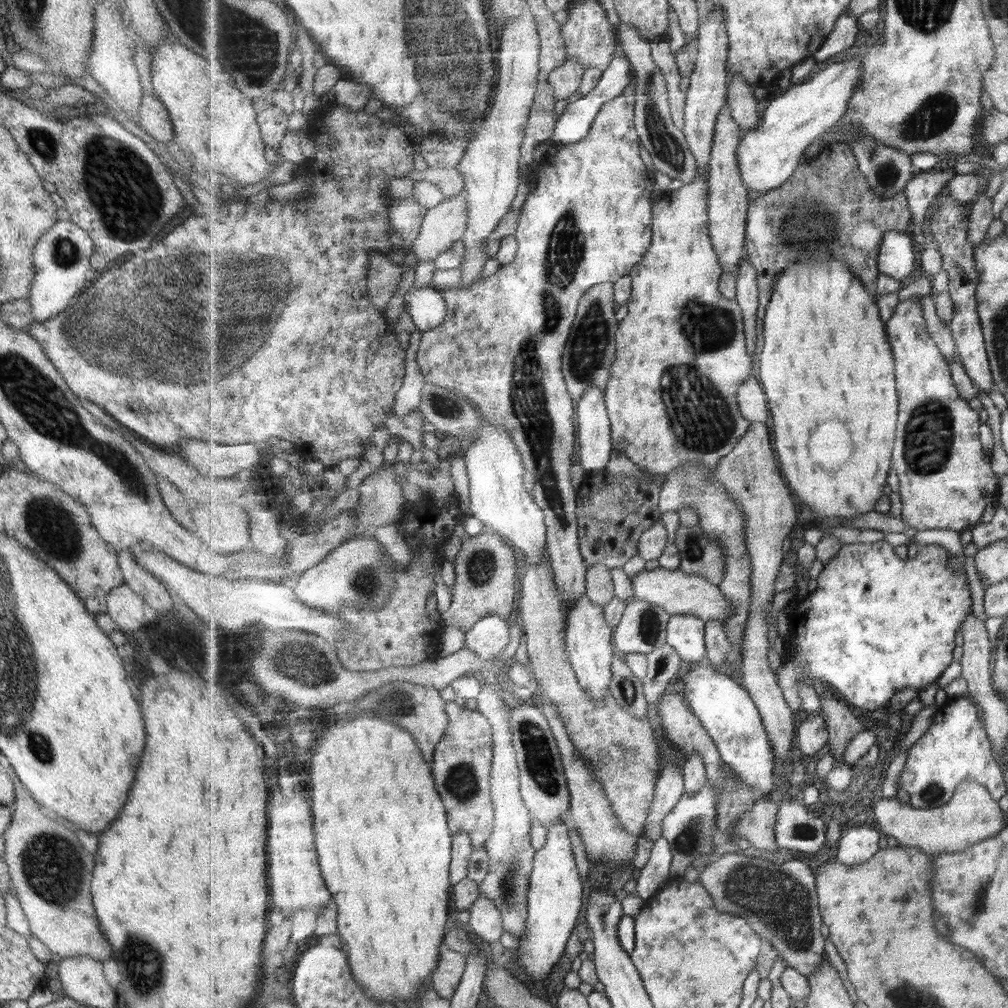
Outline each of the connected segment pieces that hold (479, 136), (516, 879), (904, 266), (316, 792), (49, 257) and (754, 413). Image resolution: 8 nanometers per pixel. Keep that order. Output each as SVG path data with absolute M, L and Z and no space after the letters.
M527 10L521 16L510 18L503 29L500 48L497 53L499 66L499 80L497 90L492 101L492 106L487 112L484 125L476 132L474 139L468 144L466 153L461 163L457 166L459 174L465 180L465 200L467 200L467 208L469 208L470 223L465 237L463 237L464 252L462 276L462 286L460 288L468 289L474 282L481 280L481 272L483 266L487 264L490 256L487 250L487 242L497 230L497 226L511 211L513 202L517 198L519 192L519 170L521 170L521 144L525 138L525 126L530 119L530 112L537 94L538 82L540 79L540 48L541 39L540 32L537 30L537 23L531 10Z
M481 680L481 693L475 698L476 710L481 712L494 732L494 759L492 764L491 792L496 808L496 828L492 838L486 842L485 848L490 856L490 871L488 877L480 884L482 893L497 905L504 918L504 929L521 939L527 933L529 916L528 892L530 879L534 869L534 860L538 851L532 845L533 816L526 807L520 790L520 767L516 748L513 746L513 729L511 729L511 714L513 714L514 699L511 689L507 692L495 688L486 680Z
M887 231L878 259L880 272L900 281L916 273L915 260L919 260L919 256L915 249L913 238L905 232Z
M363 710L355 711L349 716L347 722L337 722L329 728L325 728L323 736L316 740L313 760L311 760L311 778L309 789L313 798L314 824L317 831L317 850L321 857L321 870L328 889L334 896L338 906L339 936L347 944L348 960L353 966L353 972L357 980L361 980L364 989L369 988L368 995L376 1001L393 1002L393 998L401 1000L413 1000L422 990L429 985L430 976L436 971L441 955L440 948L445 938L445 926L449 918L449 890L451 890L450 867L451 867L451 844L454 837L448 823L448 810L441 800L440 792L437 792L432 765L429 764L414 739L406 728L401 728L393 722L387 722L375 712Z
M69 220L57 221L41 235L32 254L34 279L27 298L35 322L43 323L69 308L71 300L96 278L98 272L89 264L93 253L89 236Z
M757 370L747 379L738 390L738 404L741 414L752 423L769 422L769 404L767 394L758 377Z

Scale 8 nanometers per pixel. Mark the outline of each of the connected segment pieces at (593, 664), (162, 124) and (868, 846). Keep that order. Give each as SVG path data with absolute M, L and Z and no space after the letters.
M587 595L572 602L572 607L566 614L567 624L567 658L575 671L581 688L595 700L604 699L611 694L613 682L613 658L615 658L614 631L605 618L603 607L596 605Z
M153 93L141 97L137 114L139 125L147 135L171 144L174 132L168 112Z
M851 827L839 842L837 860L847 866L857 866L871 860L880 849L881 835L873 828Z

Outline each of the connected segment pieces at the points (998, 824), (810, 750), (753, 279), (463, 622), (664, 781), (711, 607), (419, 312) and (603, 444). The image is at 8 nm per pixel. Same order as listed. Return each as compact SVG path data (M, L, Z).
M965 781L957 787L952 800L933 809L918 809L910 803L903 804L897 797L882 798L874 803L872 812L880 830L894 836L901 847L920 848L929 855L942 852L963 852L977 842L997 836L1003 828L1003 814L997 808L997 800L983 784Z
M823 714L809 715L799 726L796 734L800 743L800 750L812 756L823 750L828 744L830 732Z
M747 258L740 264L737 275L738 293L735 301L743 312L748 352L755 357L753 352L755 352L755 346L757 346L757 312L759 312L757 308L759 308L760 302L758 272Z
M486 531L479 535L469 536L461 538L461 550L453 561L455 565L456 580L451 591L452 598L450 607L441 614L441 619L444 625L458 626L463 628L463 632L469 631L474 627L474 624L483 620L486 616L500 616L510 622L515 616L513 610L513 602L515 602L515 596L517 596L517 578L515 574L522 572L522 568L517 568L517 558L515 558L515 552L511 546L507 546L503 542L503 538L499 533Z
M667 763L660 773L656 785L655 798L653 798L652 810L645 823L641 836L655 842L662 837L662 826L665 817L684 798L685 782L683 782L683 769L677 764Z
M661 566L653 570L644 568L631 578L631 583L634 599L661 605L670 615L695 615L705 622L718 620L723 626L727 626L730 616L734 613L732 602L723 594L719 585L713 584L705 577L683 572L680 568L677 570Z
M430 285L412 286L404 296L405 312L409 312L420 332L435 330L447 317L447 302L442 291Z
M595 385L589 387L578 401L579 461L589 473L602 472L609 464L613 450L612 424L605 395Z

